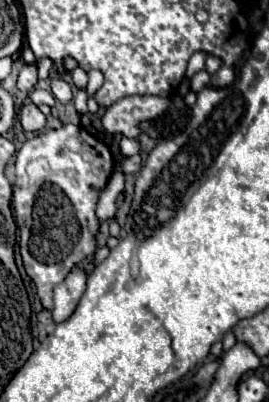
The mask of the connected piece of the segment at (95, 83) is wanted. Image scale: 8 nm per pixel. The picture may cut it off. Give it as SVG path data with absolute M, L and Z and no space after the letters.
M90 70L88 74L88 84L87 84L87 93L88 96L93 95L100 86L102 86L102 83L104 82L104 76L102 72L99 70Z

